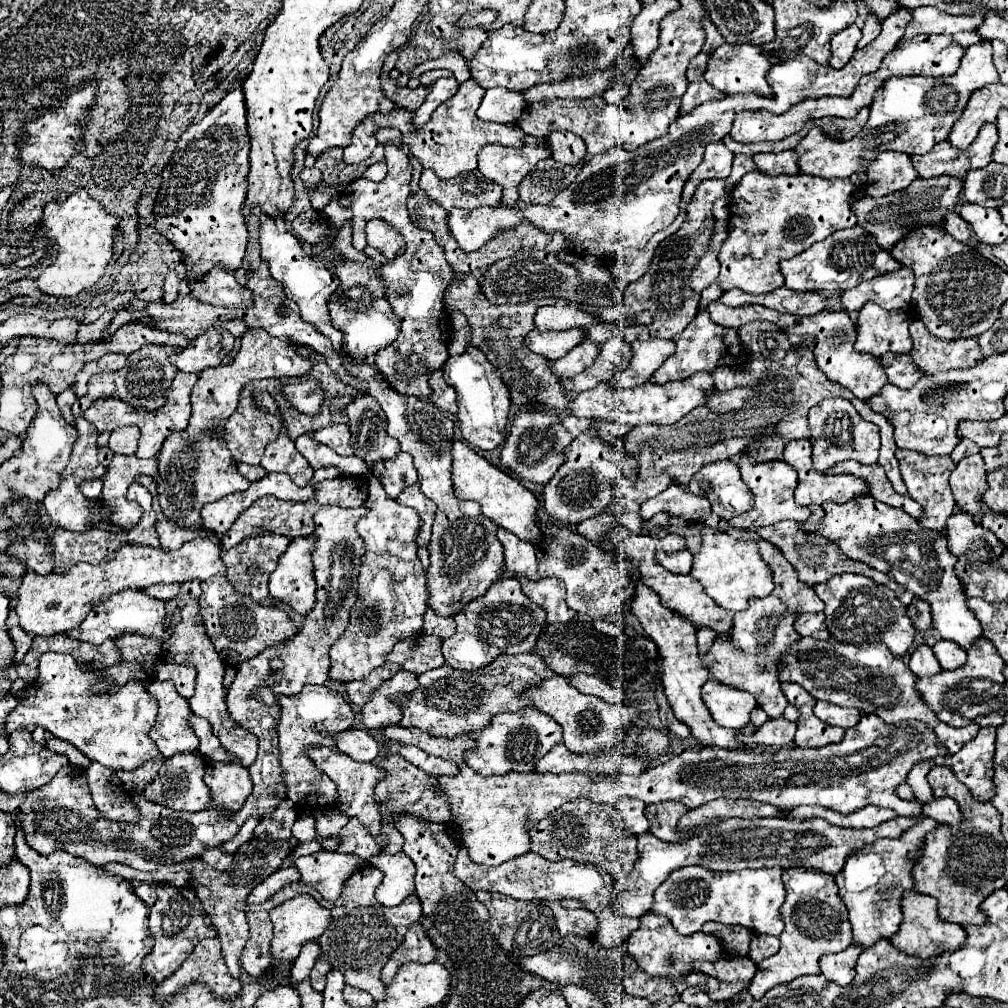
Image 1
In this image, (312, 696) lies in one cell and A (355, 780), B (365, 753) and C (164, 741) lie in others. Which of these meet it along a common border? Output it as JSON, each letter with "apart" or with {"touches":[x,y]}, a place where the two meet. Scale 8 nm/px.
{"A":{"touches":[321,770]},"B":{"touches":[336,734]},"C":"apart"}

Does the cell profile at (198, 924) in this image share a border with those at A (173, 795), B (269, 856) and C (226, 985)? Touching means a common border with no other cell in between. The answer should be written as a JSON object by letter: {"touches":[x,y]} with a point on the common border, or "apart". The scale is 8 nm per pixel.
{"A":"apart","B":{"touches":[196,896]},"C":{"touches":[186,958]}}

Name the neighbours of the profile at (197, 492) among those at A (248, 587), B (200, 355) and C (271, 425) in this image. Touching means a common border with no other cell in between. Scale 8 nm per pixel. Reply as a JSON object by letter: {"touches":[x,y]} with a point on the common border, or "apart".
{"A":"apart","B":{"touches":[209,368]},"C":{"touches":[229,450]}}

